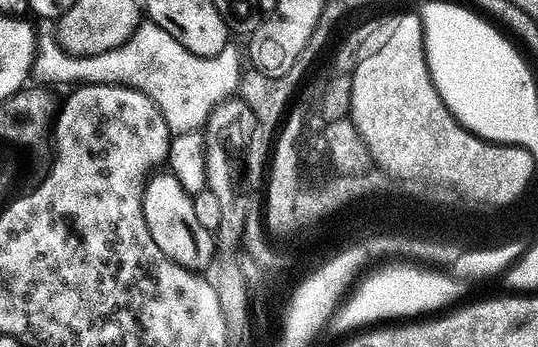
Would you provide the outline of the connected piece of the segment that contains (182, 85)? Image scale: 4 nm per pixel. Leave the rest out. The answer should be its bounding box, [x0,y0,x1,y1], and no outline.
[32,22,243,133]

